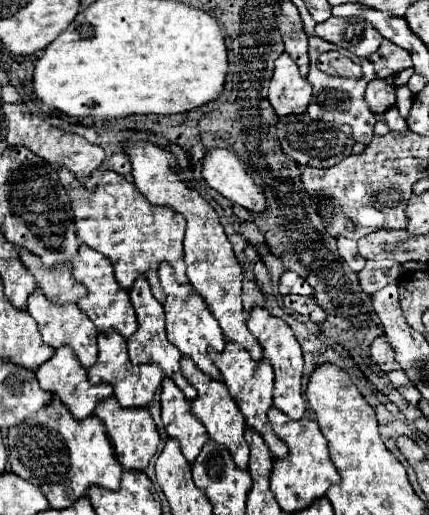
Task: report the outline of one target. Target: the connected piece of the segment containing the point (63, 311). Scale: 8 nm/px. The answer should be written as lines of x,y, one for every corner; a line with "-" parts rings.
35,290
29,298
27,312
39,324
39,332
41,332
45,344
49,344
55,350
61,346
69,346
85,370
89,370
95,364
95,360
97,360
97,342
95,342
97,330
95,330
95,324
77,306
55,306
53,302
47,302
47,298
43,298
41,290

